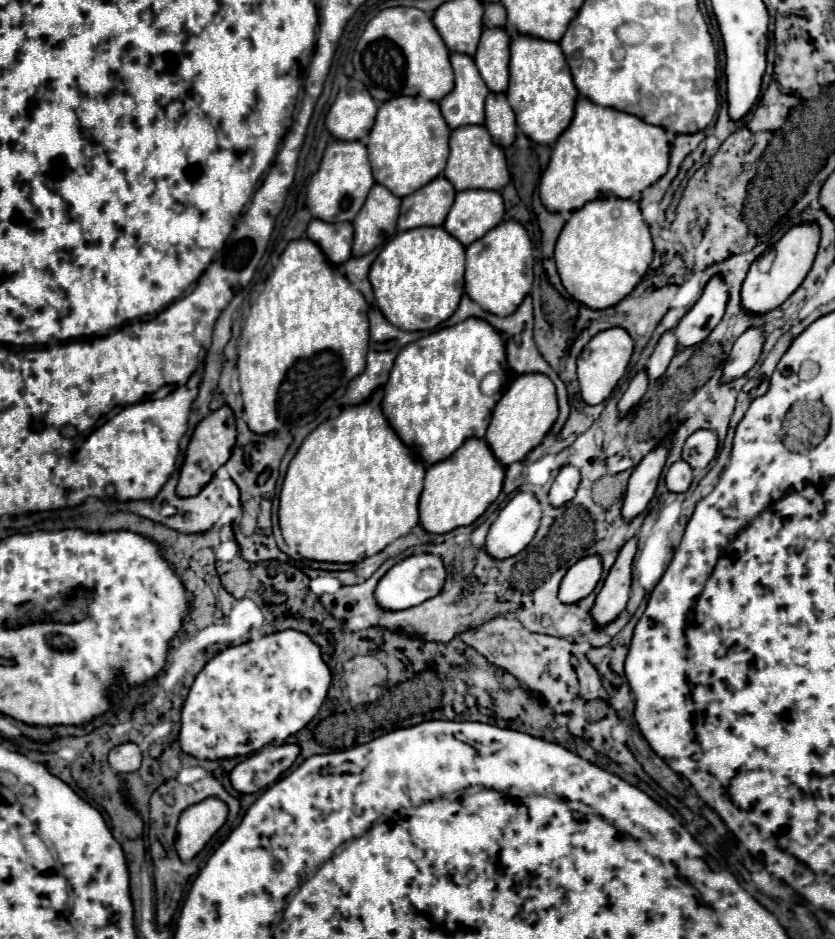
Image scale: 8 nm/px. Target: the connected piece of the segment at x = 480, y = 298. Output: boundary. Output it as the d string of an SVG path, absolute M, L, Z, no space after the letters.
M504 221L466 247L466 293L486 313L508 317L520 307L532 287L532 263L532 243L526 229L518 221Z

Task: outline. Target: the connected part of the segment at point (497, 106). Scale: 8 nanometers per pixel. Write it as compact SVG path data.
M490 93L486 99L486 129L500 147L510 147L516 139L516 119L504 93Z

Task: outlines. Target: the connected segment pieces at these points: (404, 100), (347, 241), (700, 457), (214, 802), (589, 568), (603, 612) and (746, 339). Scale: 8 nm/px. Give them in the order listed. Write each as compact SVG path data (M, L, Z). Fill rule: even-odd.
M396 97L382 103L368 139L374 181L396 193L396 197L414 193L444 171L448 139L450 127L446 125L438 103L424 97Z
M312 219L308 223L306 235L334 265L346 263L352 257L352 223L324 223L320 219Z
M700 429L686 439L682 447L682 459L692 469L704 469L714 459L716 449L718 449L718 437L708 429Z
M208 797L208 801L200 801L200 805L188 807L178 821L178 857L182 861L190 861L192 857L196 857L210 841L210 837L224 825L226 815L228 807L216 797Z
M598 557L580 559L564 575L564 579L560 583L558 599L568 605L578 603L580 599L588 597L594 591L596 583L600 581L600 575L602 575L602 565L600 565Z
M636 539L628 541L628 545L622 547L600 593L596 595L594 607L590 609L594 627L606 627L624 611L628 603L628 595L630 595L634 553L636 553Z
M752 327L746 333L742 333L738 337L738 341L734 343L728 359L724 361L722 383L734 381L734 379L746 375L756 365L760 351L762 351L762 343L764 343L764 333L760 329Z

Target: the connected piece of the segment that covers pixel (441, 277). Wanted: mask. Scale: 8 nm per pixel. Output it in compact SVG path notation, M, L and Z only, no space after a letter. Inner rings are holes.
M418 227L396 233L370 269L376 305L384 317L404 331L430 331L444 323L464 293L464 245L444 227Z

